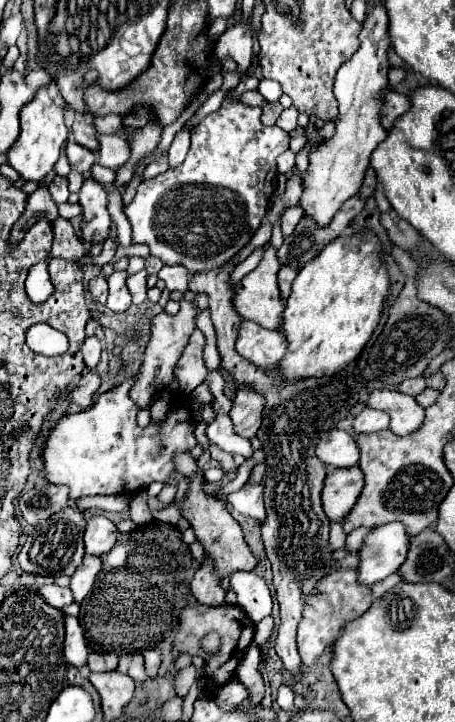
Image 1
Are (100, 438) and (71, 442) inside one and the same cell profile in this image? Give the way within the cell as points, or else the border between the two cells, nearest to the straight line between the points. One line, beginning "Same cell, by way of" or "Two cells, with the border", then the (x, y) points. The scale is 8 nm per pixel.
Same cell, by way of (86, 441)

